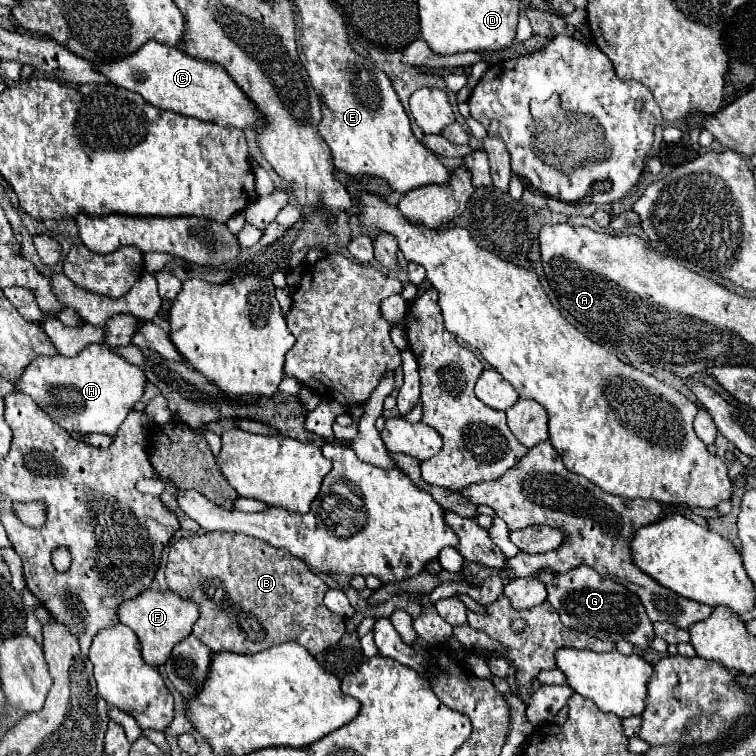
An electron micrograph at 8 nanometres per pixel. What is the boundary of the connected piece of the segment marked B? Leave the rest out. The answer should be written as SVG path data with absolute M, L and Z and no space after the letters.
M210 532L180 538L170 546L168 552L166 582L172 592L198 604L200 618L196 620L192 634L196 634L196 638L204 646L208 646L212 654L256 654L270 646L296 642L316 656L326 648L338 644L338 640L346 632L344 618L330 612L322 602L324 592L328 588L326 582L300 558L292 556L290 552L284 552L282 548L272 548L268 542L250 536Z

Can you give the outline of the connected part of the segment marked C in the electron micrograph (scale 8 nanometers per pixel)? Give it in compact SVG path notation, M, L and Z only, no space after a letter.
M150 40L126 58L94 64L94 70L106 76L112 86L138 92L144 96L144 100L162 110L178 112L182 116L192 116L198 120L220 122L224 126L234 126L240 130L256 130L262 122L256 106L244 96L244 92L238 90L238 86L220 64L192 58L180 46L164 46Z

